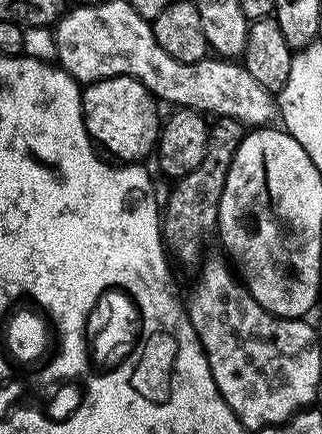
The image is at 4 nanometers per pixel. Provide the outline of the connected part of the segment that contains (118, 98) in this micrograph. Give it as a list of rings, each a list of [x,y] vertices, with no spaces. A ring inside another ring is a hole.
[[[109,77],[82,89],[82,114],[91,141],[112,151],[119,162],[138,163],[155,152],[160,132],[159,102],[134,77]]]

